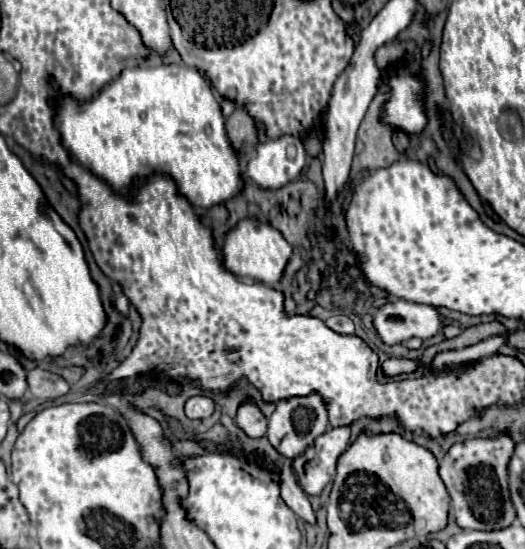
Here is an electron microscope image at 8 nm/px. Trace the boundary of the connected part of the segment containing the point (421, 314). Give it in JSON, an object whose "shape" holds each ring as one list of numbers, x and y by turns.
{"shape":[[404,300,386,302,380,310,372,310,374,326,384,344,398,344,412,336,430,338,444,328,444,316,432,306,420,306]]}

